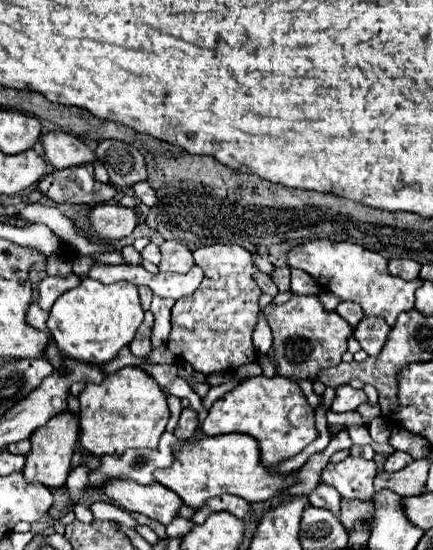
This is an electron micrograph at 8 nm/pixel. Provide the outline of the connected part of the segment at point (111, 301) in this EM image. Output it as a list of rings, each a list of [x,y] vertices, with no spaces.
[[[84,278],[78,288],[64,292],[50,310],[48,330],[56,346],[68,356],[92,364],[110,362],[124,346],[128,346],[144,320],[144,310],[138,300],[138,288],[130,282],[102,284]]]

